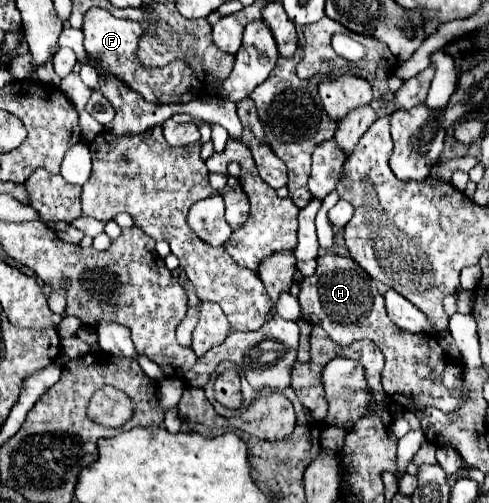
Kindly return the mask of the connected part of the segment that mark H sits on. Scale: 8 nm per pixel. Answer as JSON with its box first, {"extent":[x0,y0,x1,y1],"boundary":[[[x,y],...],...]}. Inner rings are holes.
{"extent":[298,251,464,415],"boundary":[[[326,251],[324,255],[316,257],[316,261],[316,273],[312,277],[302,279],[300,283],[298,301],[302,307],[302,317],[312,325],[322,327],[328,337],[340,347],[352,345],[358,339],[374,341],[384,351],[386,365],[382,371],[382,385],[394,401],[406,399],[404,405],[408,409],[434,405],[446,415],[454,413],[464,403],[464,399],[450,395],[450,391],[438,383],[438,375],[444,363],[448,361],[446,353],[438,343],[438,337],[412,335],[402,329],[396,329],[396,325],[392,325],[386,315],[384,297],[378,291],[376,283],[352,257]]]}

